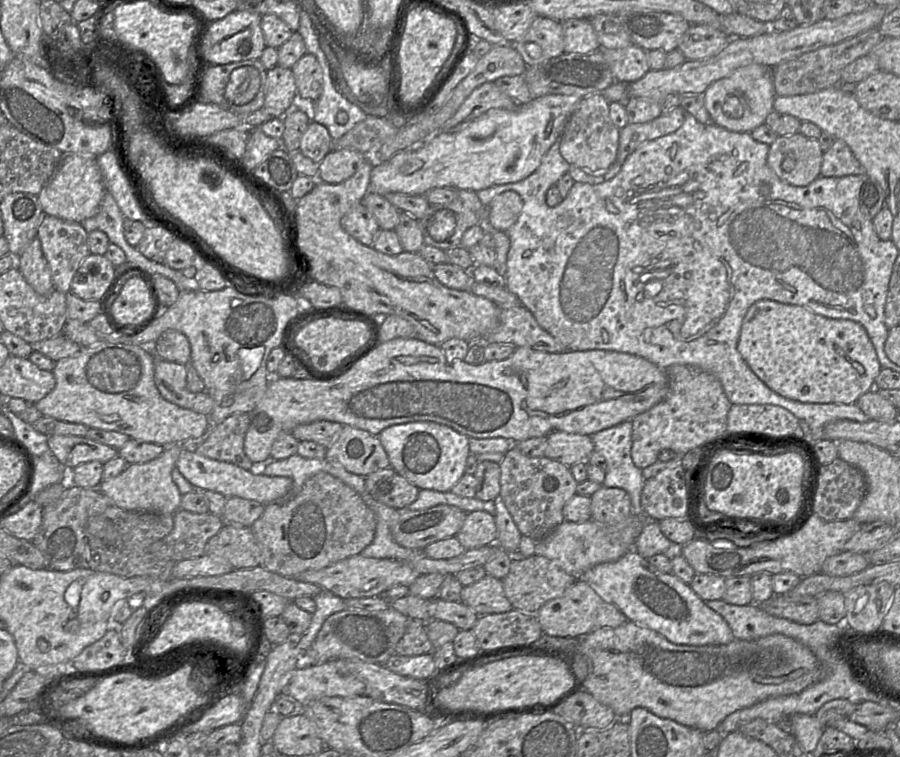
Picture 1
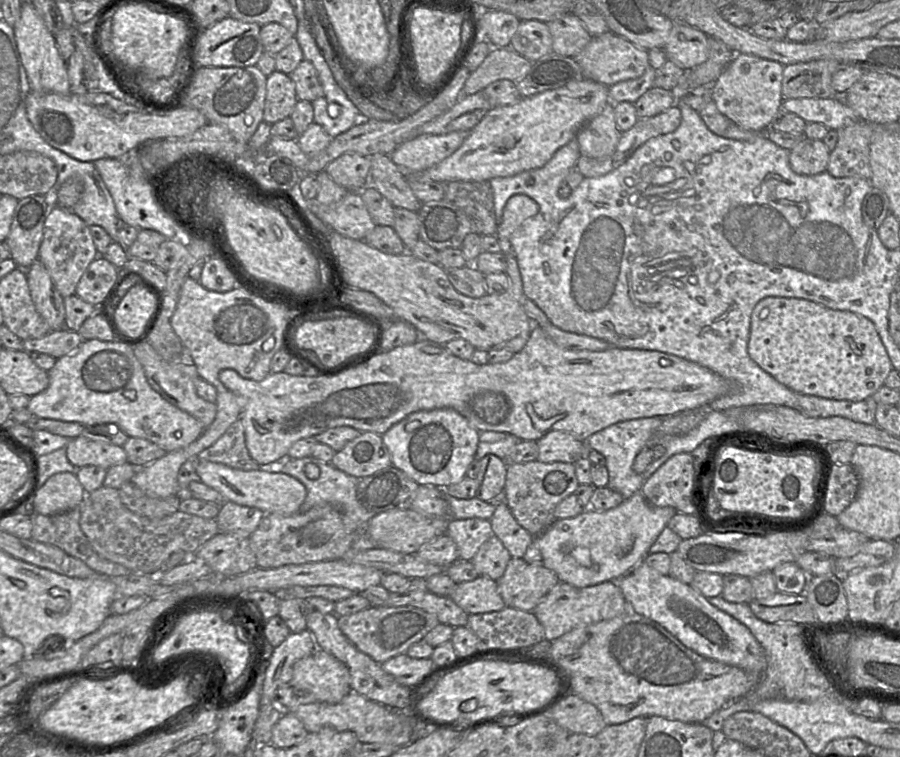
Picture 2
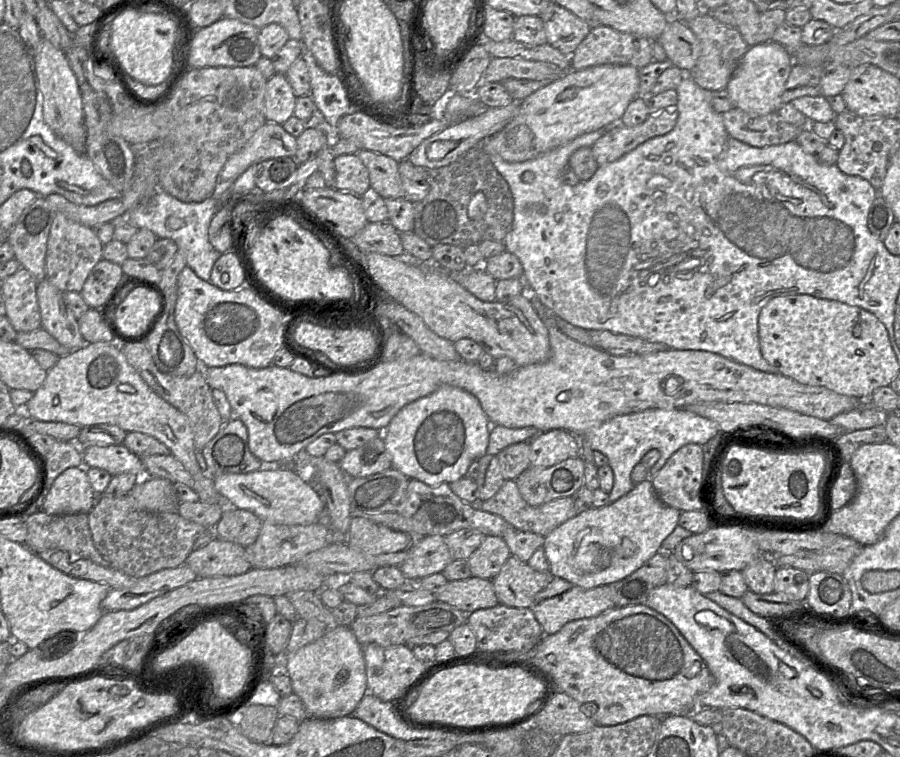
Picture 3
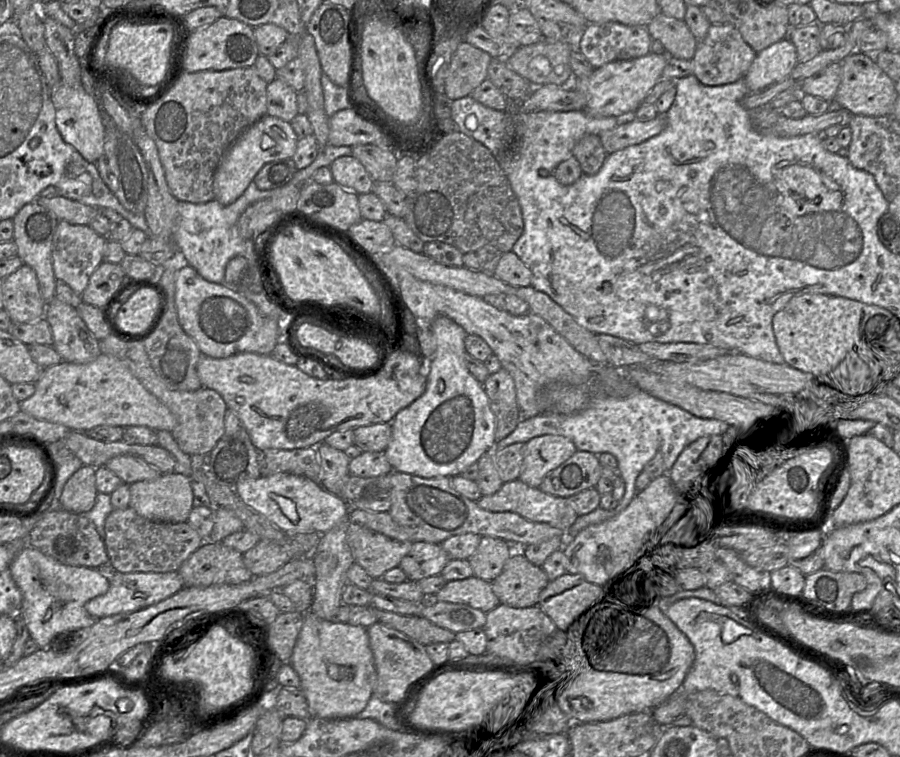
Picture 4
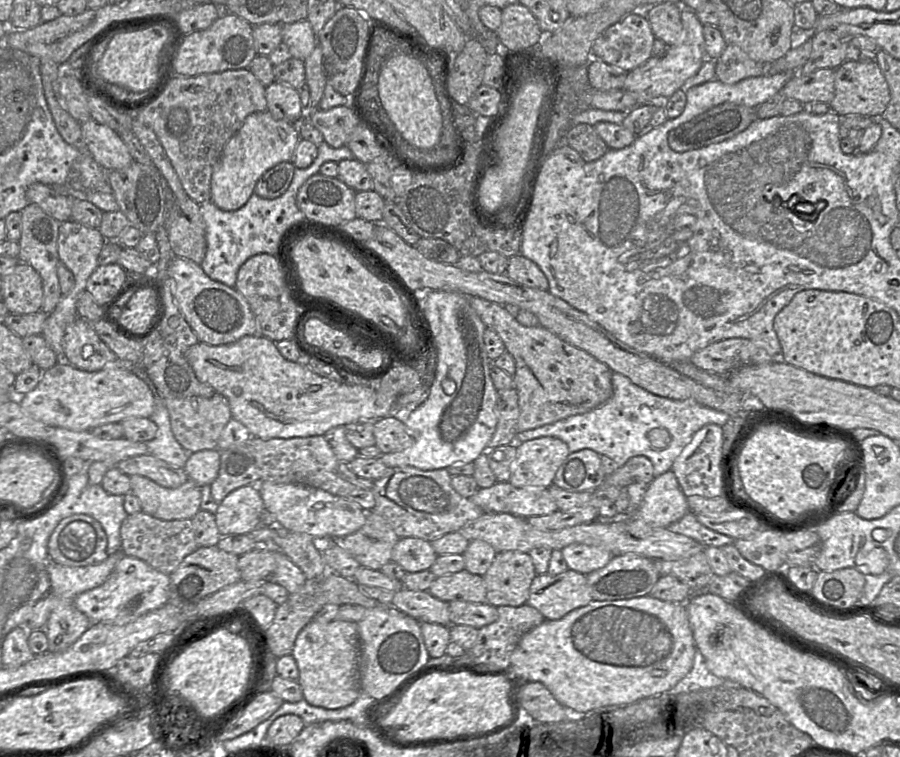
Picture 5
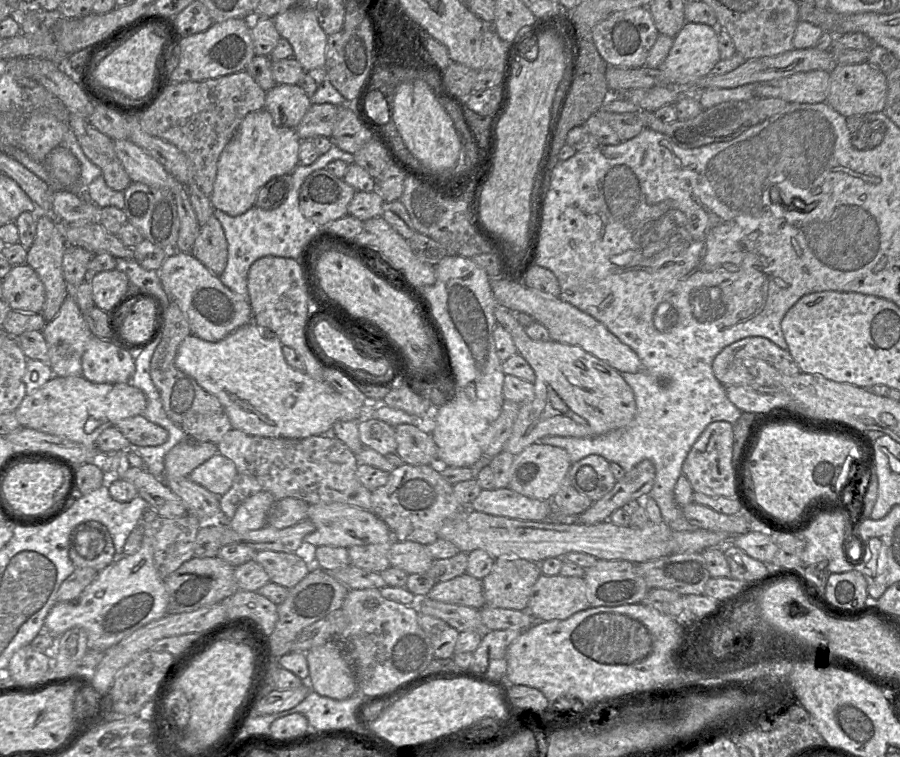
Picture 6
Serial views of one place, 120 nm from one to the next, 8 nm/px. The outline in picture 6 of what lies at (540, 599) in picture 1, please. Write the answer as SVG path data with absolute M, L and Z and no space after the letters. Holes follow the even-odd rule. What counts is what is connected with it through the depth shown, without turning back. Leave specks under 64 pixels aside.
M495 559L490 573L482 579L485 605L527 611L532 588L541 574L539 564L525 559Z

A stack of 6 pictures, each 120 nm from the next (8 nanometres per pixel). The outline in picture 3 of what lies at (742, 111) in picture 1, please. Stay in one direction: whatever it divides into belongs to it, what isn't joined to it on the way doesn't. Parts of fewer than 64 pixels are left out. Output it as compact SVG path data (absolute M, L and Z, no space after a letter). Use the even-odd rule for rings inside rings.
M776 41L751 46L741 59L726 87L734 108L752 116L763 116L776 112L780 107L780 96L794 65L788 50Z

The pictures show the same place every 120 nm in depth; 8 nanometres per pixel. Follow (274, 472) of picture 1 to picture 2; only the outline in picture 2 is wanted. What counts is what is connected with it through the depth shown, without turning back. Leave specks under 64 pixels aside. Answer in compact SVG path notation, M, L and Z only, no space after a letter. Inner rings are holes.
M313 456L291 459L281 467L280 472L296 478L307 490L305 501L299 509L300 513L304 513L316 505L330 504L344 517L344 522L347 528L351 531L354 541L354 523L358 522L358 509L360 509L359 501L356 497L356 488L360 479L351 476L337 469L330 463L323 462ZM307 464L315 464L319 467L320 475L317 479L310 479L305 475L304 467Z

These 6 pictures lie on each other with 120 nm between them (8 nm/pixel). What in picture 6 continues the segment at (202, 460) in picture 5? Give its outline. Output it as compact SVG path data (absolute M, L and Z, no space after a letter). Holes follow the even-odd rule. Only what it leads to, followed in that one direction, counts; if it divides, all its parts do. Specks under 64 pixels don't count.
M218 452L195 468L189 478L210 492L223 496L231 488L237 474L234 462Z

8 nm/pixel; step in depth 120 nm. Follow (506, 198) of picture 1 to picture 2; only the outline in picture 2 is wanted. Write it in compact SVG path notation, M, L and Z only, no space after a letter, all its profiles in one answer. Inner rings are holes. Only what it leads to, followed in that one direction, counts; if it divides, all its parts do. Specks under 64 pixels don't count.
M516 194L508 199L496 232L501 252L504 255L513 253L510 236L514 230L527 218L535 216L538 211L539 205L527 195Z

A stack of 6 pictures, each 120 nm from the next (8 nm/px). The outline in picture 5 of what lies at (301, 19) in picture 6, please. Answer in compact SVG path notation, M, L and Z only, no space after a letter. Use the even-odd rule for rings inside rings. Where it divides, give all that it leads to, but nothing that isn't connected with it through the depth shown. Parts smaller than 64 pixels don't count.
M307 19L280 24L282 41L288 46L293 58L305 60L318 45L318 35Z

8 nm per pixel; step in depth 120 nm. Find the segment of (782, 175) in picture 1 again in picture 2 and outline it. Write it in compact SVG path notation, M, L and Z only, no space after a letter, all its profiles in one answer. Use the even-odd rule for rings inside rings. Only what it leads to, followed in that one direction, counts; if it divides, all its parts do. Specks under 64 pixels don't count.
M804 138L789 150L789 165L798 175L813 176L825 172L830 152L822 140Z

